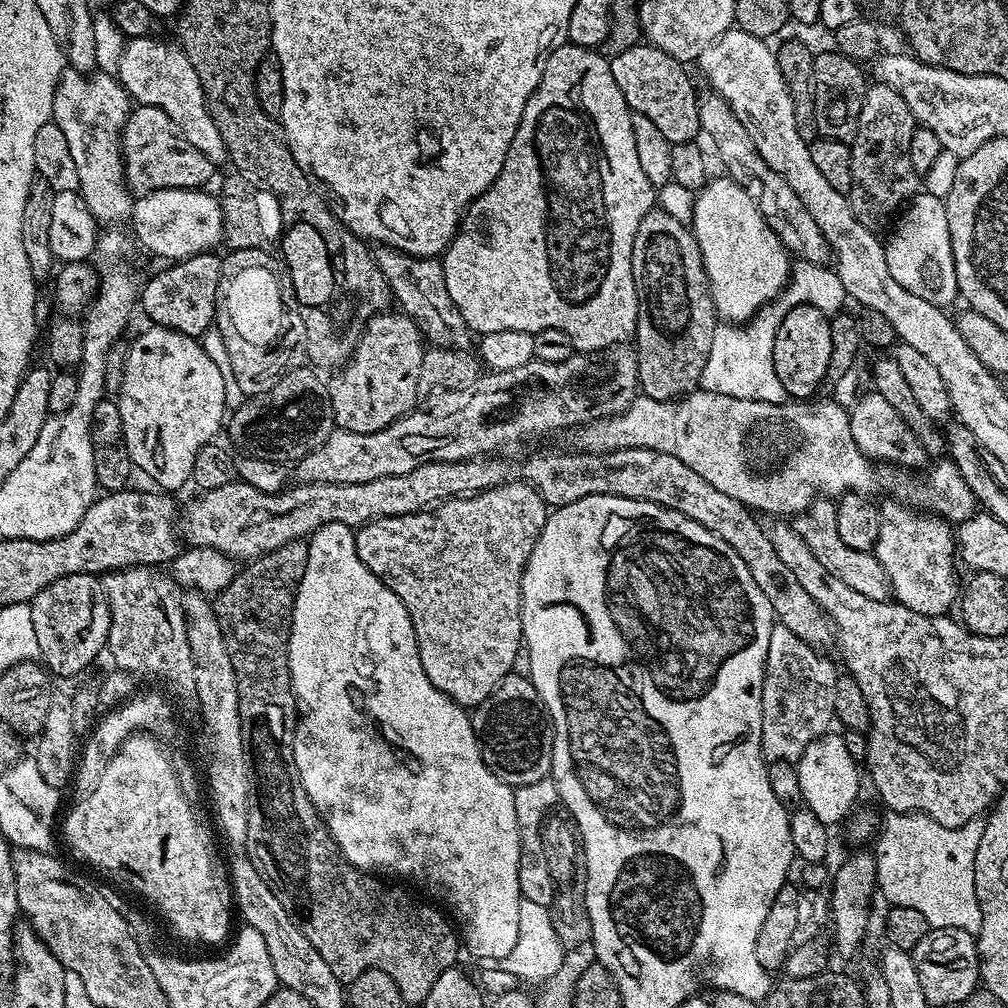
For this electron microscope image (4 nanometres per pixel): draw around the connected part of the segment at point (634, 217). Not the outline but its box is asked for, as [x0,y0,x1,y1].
[442,42,657,352]

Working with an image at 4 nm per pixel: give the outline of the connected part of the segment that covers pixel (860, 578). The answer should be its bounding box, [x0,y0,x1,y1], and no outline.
[794,498,890,600]

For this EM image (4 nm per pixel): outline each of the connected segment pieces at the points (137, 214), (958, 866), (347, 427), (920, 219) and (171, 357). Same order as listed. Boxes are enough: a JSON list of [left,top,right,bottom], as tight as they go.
[[128,188,224,260],[874,811,984,934],[326,310,426,434],[884,190,958,309],[118,326,226,490]]

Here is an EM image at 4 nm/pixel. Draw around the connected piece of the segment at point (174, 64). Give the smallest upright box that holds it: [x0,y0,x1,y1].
[117,36,227,166]

